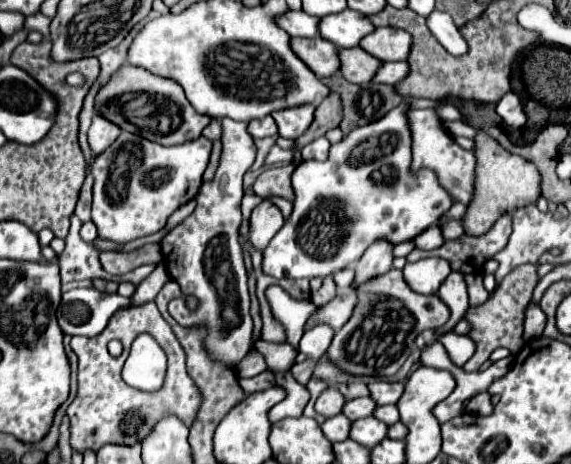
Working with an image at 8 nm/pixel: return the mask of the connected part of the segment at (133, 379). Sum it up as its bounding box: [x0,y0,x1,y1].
[122,334,166,392]

